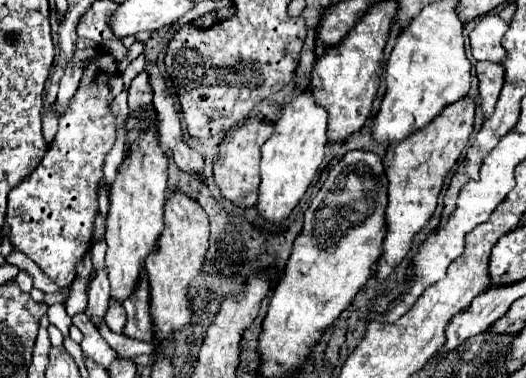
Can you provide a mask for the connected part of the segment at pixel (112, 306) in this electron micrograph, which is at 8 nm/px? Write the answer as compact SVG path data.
M110 300L110 302L108 302L108 310L106 310L104 320L106 320L106 324L110 326L112 332L122 332L124 324L126 324L126 314L124 314L122 304Z

